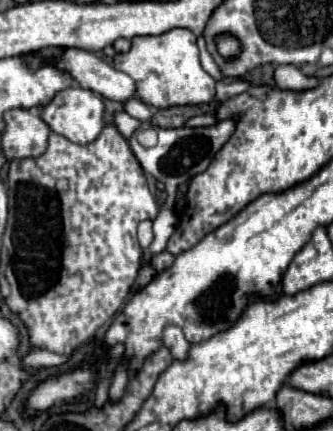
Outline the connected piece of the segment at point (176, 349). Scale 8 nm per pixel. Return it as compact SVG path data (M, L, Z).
M173 325L165 327L165 331L163 331L163 345L171 351L171 355L175 359L185 359L187 351L191 347L187 343L187 339L183 337L183 331L179 327L173 327Z

